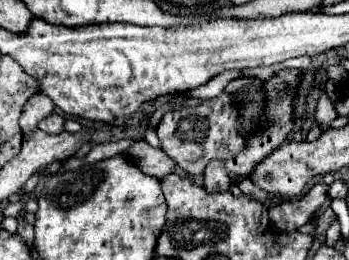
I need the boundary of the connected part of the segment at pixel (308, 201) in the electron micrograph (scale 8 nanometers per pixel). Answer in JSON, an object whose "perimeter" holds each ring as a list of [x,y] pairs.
{"perimeter":[[[314,185],[298,201],[286,201],[286,203],[272,205],[268,209],[270,211],[270,219],[274,221],[274,227],[280,233],[292,233],[300,225],[312,221],[312,215],[316,213],[316,209],[322,207],[324,201],[326,201],[326,185]]]}

